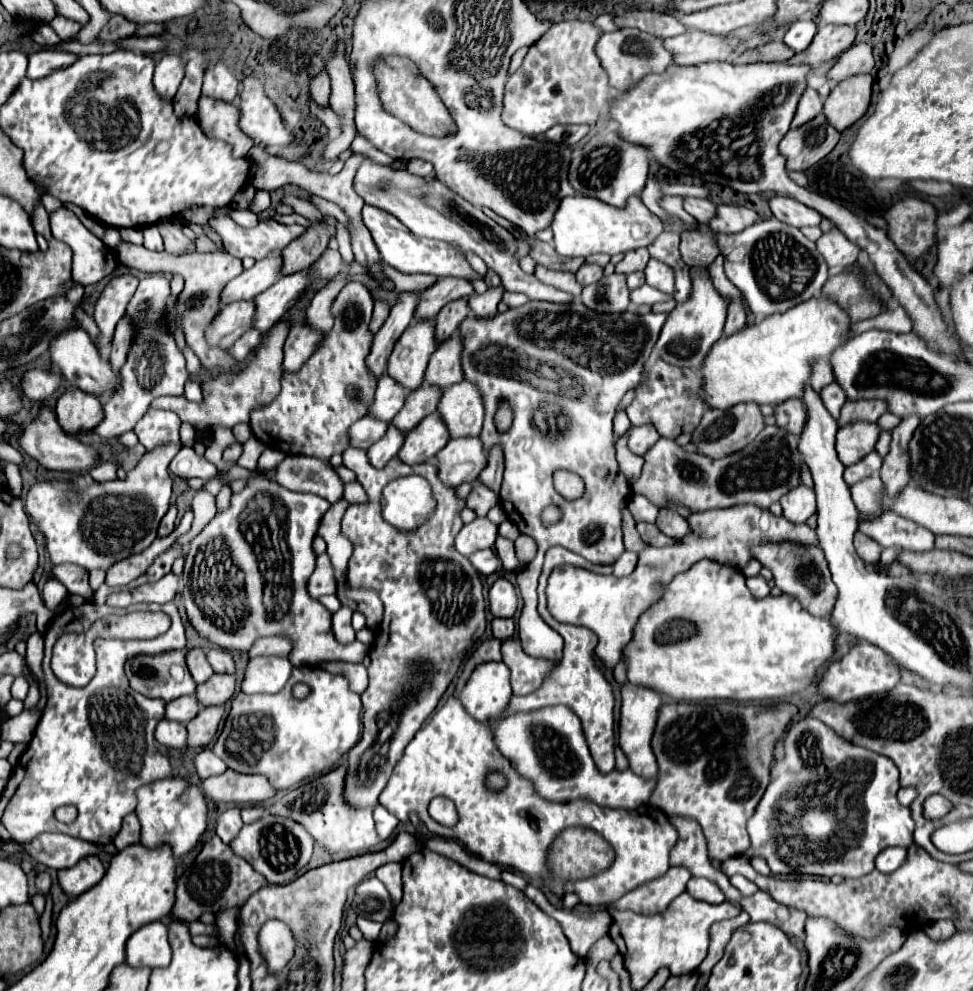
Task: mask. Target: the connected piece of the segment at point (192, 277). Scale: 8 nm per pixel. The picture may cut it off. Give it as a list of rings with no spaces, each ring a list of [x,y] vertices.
[[[133,243],[117,245],[115,255],[117,255],[119,263],[123,263],[131,269],[175,269],[185,279],[185,287],[183,287],[179,299],[175,301],[173,311],[169,309],[167,323],[173,327],[173,323],[171,323],[171,317],[173,317],[175,325],[185,331],[187,345],[195,351],[195,355],[199,357],[199,361],[205,369],[209,369],[209,371],[231,371],[233,369],[235,361],[223,349],[209,347],[205,343],[205,327],[219,311],[221,289],[243,271],[241,259],[237,259],[225,251],[213,251],[213,253],[197,253],[195,251],[195,253],[185,253],[185,255],[169,255],[165,251],[163,253],[151,253],[145,247],[143,247],[143,255],[137,255],[137,245],[133,245]]]

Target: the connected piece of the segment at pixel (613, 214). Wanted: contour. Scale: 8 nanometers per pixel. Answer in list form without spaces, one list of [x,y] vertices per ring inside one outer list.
[[[573,195],[561,201],[551,229],[555,235],[555,249],[559,255],[589,257],[595,253],[615,255],[647,247],[663,231],[663,223],[643,205],[641,197],[631,197],[625,209],[613,209],[613,205],[605,205],[603,201],[585,195]]]

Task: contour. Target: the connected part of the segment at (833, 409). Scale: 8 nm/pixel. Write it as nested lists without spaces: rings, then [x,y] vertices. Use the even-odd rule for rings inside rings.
[[[829,383],[829,385],[821,391],[821,399],[823,399],[823,405],[827,407],[827,411],[829,411],[835,419],[839,419],[839,409],[841,409],[843,403],[847,401],[843,389],[841,389],[837,383]]]

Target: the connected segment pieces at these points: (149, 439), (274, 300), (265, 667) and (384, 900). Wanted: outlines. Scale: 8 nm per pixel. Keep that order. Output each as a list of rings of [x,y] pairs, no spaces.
[[[149,407],[145,417],[137,421],[133,431],[139,437],[139,443],[145,445],[145,449],[153,449],[161,441],[179,441],[179,425],[181,421],[173,411]]]
[[[307,271],[293,273],[287,277],[281,277],[277,285],[271,285],[265,289],[265,293],[259,293],[255,303],[255,319],[253,329],[257,331],[269,331],[299,299],[299,293],[309,285]]]
[[[255,657],[247,663],[245,677],[241,683],[243,693],[279,693],[293,665],[287,657]]]
[[[369,877],[357,885],[351,909],[359,917],[385,923],[391,917],[391,897],[377,877]]]

